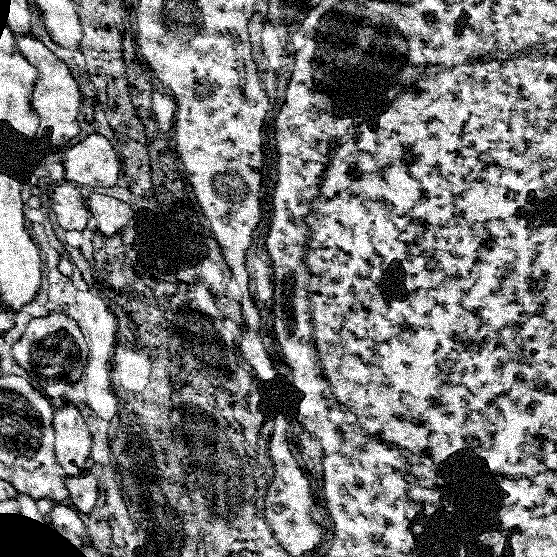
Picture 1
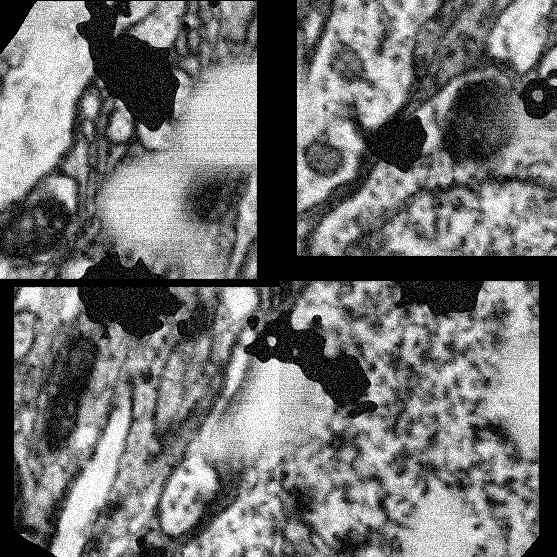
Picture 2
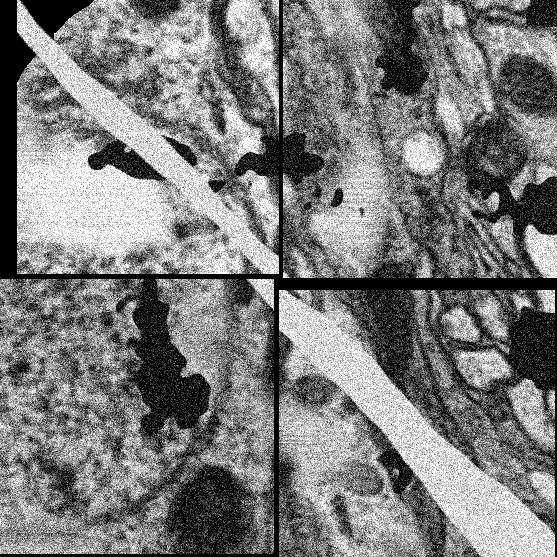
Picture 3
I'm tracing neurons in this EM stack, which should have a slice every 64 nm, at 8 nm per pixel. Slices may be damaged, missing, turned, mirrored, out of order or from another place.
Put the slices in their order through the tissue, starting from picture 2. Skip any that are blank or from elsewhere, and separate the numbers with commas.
2, 3, 1

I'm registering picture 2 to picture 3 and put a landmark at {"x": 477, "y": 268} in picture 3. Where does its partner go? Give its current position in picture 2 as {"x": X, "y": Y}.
{"x": 115, "y": 155}

